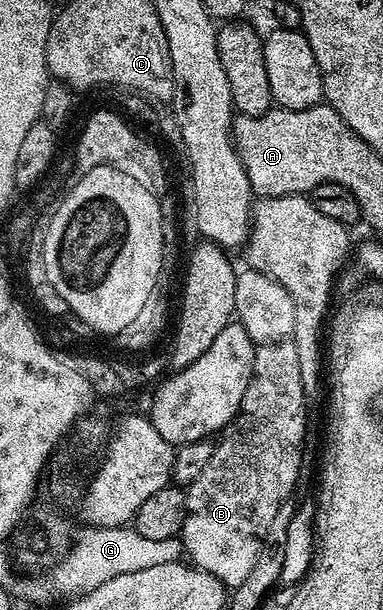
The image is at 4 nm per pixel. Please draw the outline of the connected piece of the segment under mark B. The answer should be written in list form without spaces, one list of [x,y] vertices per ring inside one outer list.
[[[292,341],[268,342],[266,346],[257,346],[253,352],[253,375],[247,384],[247,392],[243,392],[241,401],[241,411],[233,417],[233,421],[225,427],[220,435],[219,441],[214,445],[211,452],[211,461],[204,466],[203,472],[185,490],[187,500],[187,516],[183,520],[183,528],[179,535],[183,554],[186,559],[196,569],[211,572],[226,588],[236,588],[247,580],[247,575],[251,573],[251,568],[255,568],[255,560],[261,558],[261,547],[265,544],[265,537],[271,528],[271,520],[275,520],[275,512],[287,501],[290,501],[289,493],[293,490],[293,485],[297,482],[297,477],[301,474],[301,457],[305,454],[305,429],[309,426],[309,406],[305,403],[307,391],[303,384],[303,372],[299,372],[299,352],[295,352]]]

